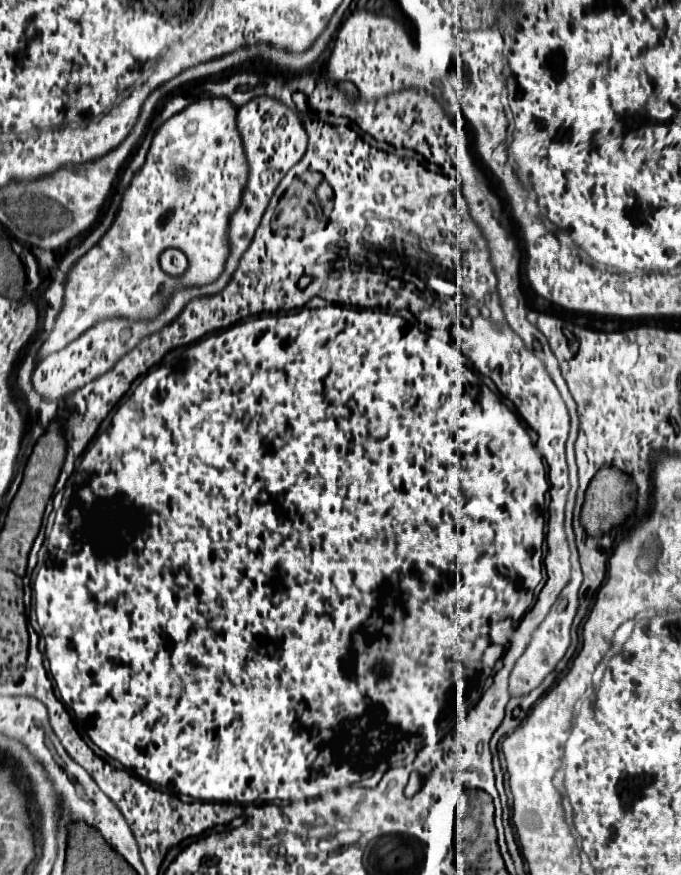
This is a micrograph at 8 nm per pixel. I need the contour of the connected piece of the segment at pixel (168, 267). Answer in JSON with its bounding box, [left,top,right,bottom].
[160,249,188,277]

